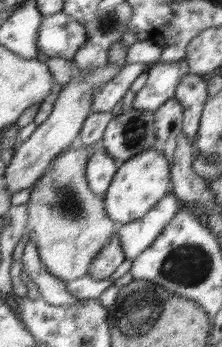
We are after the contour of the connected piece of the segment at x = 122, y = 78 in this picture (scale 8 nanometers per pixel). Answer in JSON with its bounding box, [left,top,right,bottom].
[91,63,149,113]

